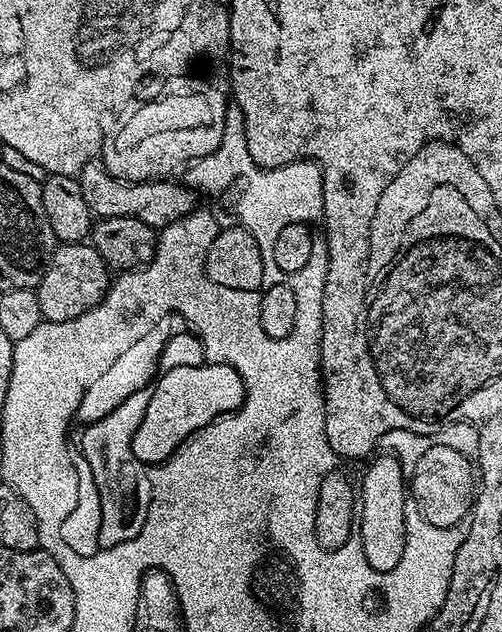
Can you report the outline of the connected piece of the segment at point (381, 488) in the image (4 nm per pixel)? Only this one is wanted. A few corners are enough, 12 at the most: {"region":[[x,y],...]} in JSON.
{"region":[[391,453],[358,483],[356,535],[380,573],[402,556],[406,473]]}

